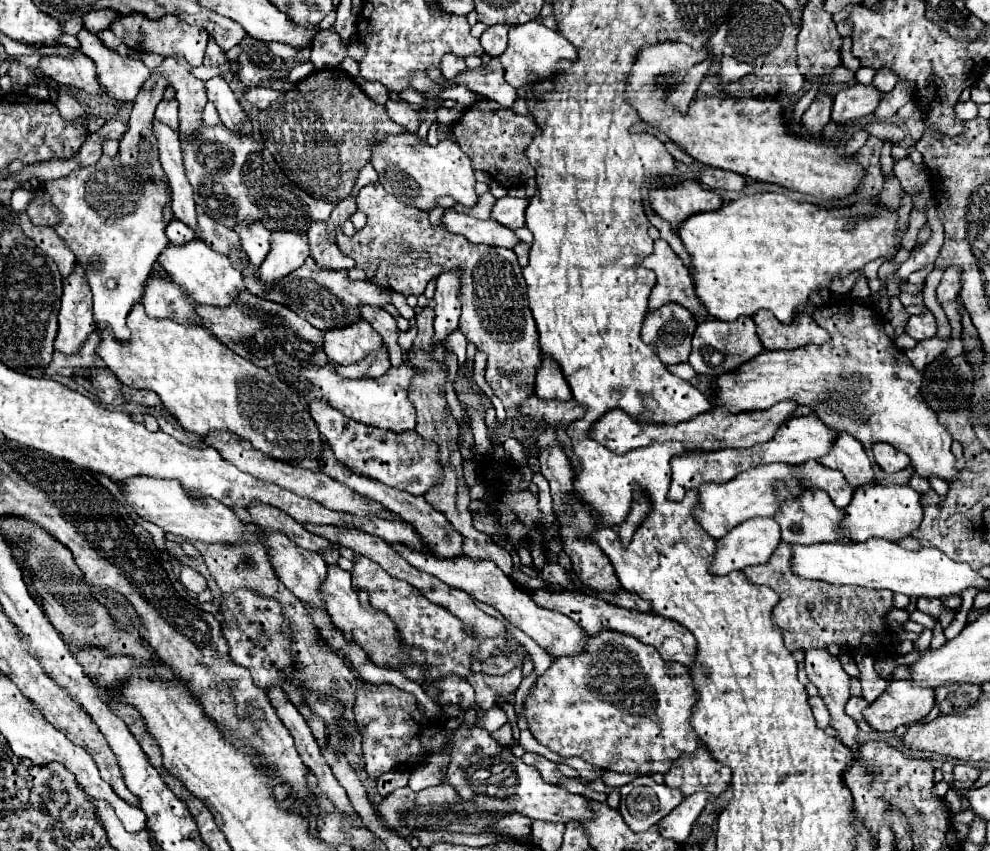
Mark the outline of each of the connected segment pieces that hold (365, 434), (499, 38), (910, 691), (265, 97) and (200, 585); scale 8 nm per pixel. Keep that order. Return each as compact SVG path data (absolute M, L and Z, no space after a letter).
M313 398L307 406L321 434L327 438L335 458L355 474L377 480L389 488L405 490L413 496L423 496L429 488L441 484L443 466L439 462L439 446L435 442L419 438L417 432L391 434L391 430L365 426L353 418L347 418L323 398Z
M509 24L489 26L481 36L483 50L491 56L499 56L507 48L507 32L509 32Z
M893 680L885 692L865 708L865 720L879 732L893 732L901 724L921 720L935 706L935 690L911 680Z
M285 82L281 90L273 90L273 88L245 88L245 98L257 106L259 110L263 110L265 106L269 106L273 100L277 100L277 96L285 94L291 88L291 82Z
M181 564L181 582L183 582L191 592L195 592L195 594L199 594L199 592L203 592L203 590L207 588L205 578L203 578L199 572L195 572L193 568L189 568L187 564Z

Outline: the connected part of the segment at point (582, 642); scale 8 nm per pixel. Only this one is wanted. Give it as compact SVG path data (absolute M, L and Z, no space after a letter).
M393 546L393 548L407 562L411 562L415 568L419 568L421 572L433 574L439 580L443 580L445 584L449 584L451 588L459 588L459 590L471 594L471 598L485 602L485 604L493 606L495 610L499 610L507 622L511 622L519 630L523 630L529 638L533 638L553 658L579 656L587 650L589 636L581 626L577 626L571 618L565 618L563 614L557 614L553 610L545 610L545 608L537 606L533 602L531 594L521 590L521 588L515 588L515 584L511 584L511 578L507 578L493 562L489 562L489 560L487 562L473 562L467 556L465 558L453 558L453 562L445 562L445 560L433 558L433 552L417 554L417 550L405 550L405 546Z

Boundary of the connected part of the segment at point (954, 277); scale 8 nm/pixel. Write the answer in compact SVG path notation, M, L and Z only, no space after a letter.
M947 268L943 272L943 278L941 278L939 286L937 286L937 300L939 300L939 304L953 302L959 296L959 290L961 290L959 270L957 268Z

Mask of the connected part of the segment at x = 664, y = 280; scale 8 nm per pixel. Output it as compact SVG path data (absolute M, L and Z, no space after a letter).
M655 240L655 250L643 260L643 266L657 274L657 282L649 296L651 310L663 306L665 302L677 302L685 306L697 318L697 322L705 320L701 314L703 304L695 294L689 270L665 240Z

